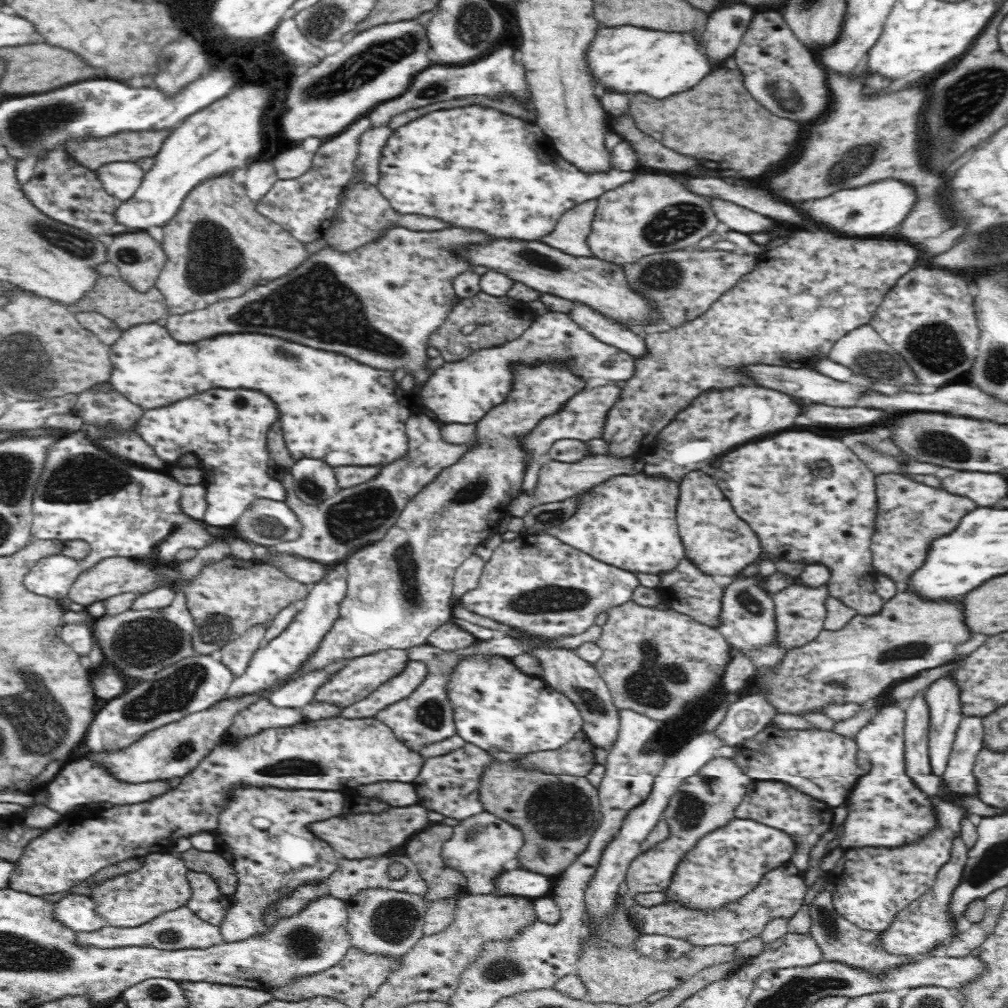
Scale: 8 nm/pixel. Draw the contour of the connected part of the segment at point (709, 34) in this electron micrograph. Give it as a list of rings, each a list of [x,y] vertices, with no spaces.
[[[728,4],[709,13],[704,49],[715,67],[735,53],[754,13],[746,4]]]

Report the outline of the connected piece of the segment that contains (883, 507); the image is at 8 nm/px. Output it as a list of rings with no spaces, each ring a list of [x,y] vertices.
[[[894,473],[876,476],[875,492],[877,513],[871,540],[872,564],[876,574],[886,575],[898,584],[905,583],[924,564],[934,539],[954,532],[962,518],[977,507],[965,496],[956,496]]]

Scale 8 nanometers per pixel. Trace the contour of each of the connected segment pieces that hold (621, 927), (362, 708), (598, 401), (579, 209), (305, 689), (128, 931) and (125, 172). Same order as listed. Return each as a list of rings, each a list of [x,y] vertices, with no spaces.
[[[620,907],[602,922],[602,926],[596,930],[594,938],[583,938],[582,953],[577,962],[576,974],[580,977],[580,980],[583,980],[587,1000],[590,1003],[626,1004],[626,1006],[633,1004],[633,1006],[636,1006],[636,1002],[640,1002],[641,1006],[642,1000],[646,1000],[650,994],[656,994],[660,990],[675,989],[710,965],[731,963],[732,961],[738,964],[738,962],[735,962],[735,950],[737,948],[734,945],[693,946],[689,953],[680,958],[656,961],[646,955],[641,955],[632,947],[640,934],[634,925],[634,919],[629,915],[628,908]]]
[[[411,660],[405,664],[402,672],[387,680],[374,692],[369,693],[366,698],[345,707],[341,716],[348,719],[374,717],[377,712],[388,705],[410,696],[410,693],[422,684],[422,676],[427,676],[428,673],[425,662]]]
[[[600,386],[588,392],[579,392],[574,398],[567,400],[566,406],[562,407],[560,412],[544,418],[536,428],[532,429],[523,438],[523,446],[530,450],[530,456],[533,457],[534,454],[553,452],[555,442],[560,439],[589,441],[592,438],[602,437],[602,432],[606,429],[607,416],[618,402],[619,396],[622,396],[622,390],[618,386]]]
[[[597,199],[586,201],[564,212],[554,230],[542,236],[542,242],[572,256],[595,257],[587,246]]]
[[[350,659],[334,662],[326,668],[316,668],[310,672],[302,673],[299,677],[282,684],[271,692],[269,701],[278,708],[305,707],[308,702],[312,702],[315,692],[330,679],[335,672],[338,672]]]
[[[186,907],[174,909],[150,920],[140,927],[110,927],[78,935],[82,947],[122,948],[150,945],[152,948],[178,950],[185,948],[205,949],[224,943],[220,928],[200,919]]]
[[[122,161],[102,164],[95,174],[108,195],[125,201],[136,193],[144,172],[137,163]]]

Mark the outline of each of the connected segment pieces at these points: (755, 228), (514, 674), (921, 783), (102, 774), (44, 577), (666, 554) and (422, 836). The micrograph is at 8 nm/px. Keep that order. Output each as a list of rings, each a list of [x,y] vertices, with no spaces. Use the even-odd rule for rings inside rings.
[[[711,198],[711,203],[718,217],[731,230],[744,234],[754,234],[754,232],[772,232],[774,230],[774,220],[760,216],[756,212],[750,212],[746,208],[734,206],[733,202],[722,199]]]
[[[466,655],[458,660],[446,686],[450,704],[454,708],[456,734],[467,743],[485,750],[526,755],[532,752],[556,750],[569,743],[582,729],[582,715],[565,694],[548,687],[540,676],[524,674],[505,656]]]
[[[918,692],[905,708],[904,760],[905,772],[914,785],[932,796],[940,794],[942,777],[932,774],[930,768],[929,728],[930,711],[924,692]]]
[[[80,760],[80,762],[66,764],[58,772],[58,776],[46,786],[48,794],[50,794],[50,800],[48,800],[46,806],[64,815],[76,804],[87,805],[90,802],[112,802],[115,805],[140,804],[142,801],[150,801],[154,797],[165,793],[168,787],[169,783],[166,783],[166,781],[144,781],[140,784],[124,784],[124,781],[118,782],[118,780],[114,780],[106,772],[106,768],[98,767],[98,764],[94,764],[90,760]]]
[[[62,437],[47,451],[44,468],[34,486],[33,498],[36,501],[32,504],[34,519],[31,534],[36,539],[56,539],[62,542],[84,539],[90,544],[91,549],[80,560],[63,553],[38,560],[23,580],[30,592],[60,600],[67,596],[70,587],[82,571],[92,568],[102,559],[122,557],[157,560],[157,546],[172,532],[174,524],[180,522],[178,514],[182,514],[182,508],[178,500],[180,500],[182,484],[164,474],[134,468],[134,465],[122,460],[88,437]]]
[[[642,470],[636,474],[616,475],[584,493],[574,514],[565,523],[546,530],[546,534],[622,570],[661,576],[674,570],[685,557],[677,525],[678,501],[679,482],[669,480],[667,476],[646,475]]]
[[[432,824],[427,829],[420,831],[417,835],[414,835],[406,844],[406,854],[409,860],[414,862],[420,871],[422,879],[428,883],[428,894],[424,897],[426,902],[432,902],[439,899],[446,899],[454,897],[458,894],[466,892],[467,880],[459,872],[454,871],[452,868],[448,868],[446,861],[441,856],[443,844],[451,839],[453,835],[454,826],[445,824]]]

